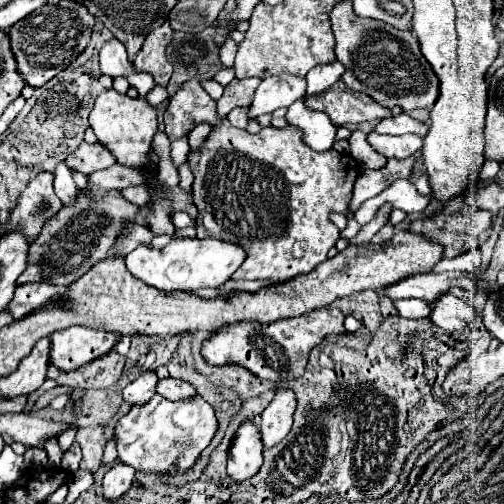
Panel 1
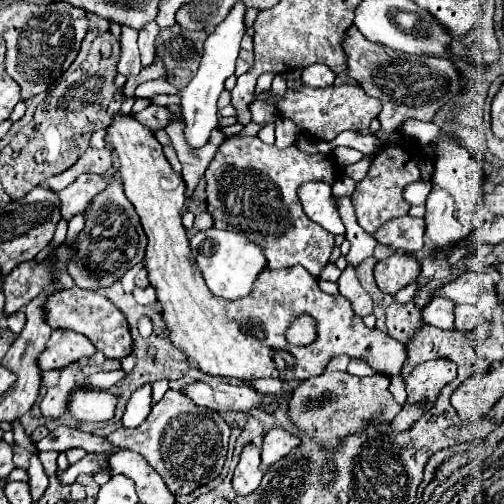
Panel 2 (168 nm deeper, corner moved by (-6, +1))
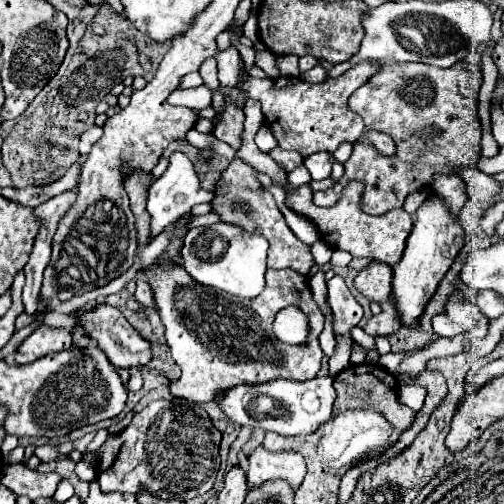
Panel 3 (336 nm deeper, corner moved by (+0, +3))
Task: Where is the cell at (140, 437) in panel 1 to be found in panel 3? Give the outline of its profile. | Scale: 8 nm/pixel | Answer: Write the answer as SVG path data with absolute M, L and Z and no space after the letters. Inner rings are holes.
M184 399L152 401L138 411L130 425L116 437L108 437L98 449L98 483L102 493L132 493L138 495L142 489L160 499L188 501L204 495L212 489L216 473L220 469L220 447L222 433L212 425L208 413ZM108 445L116 445L116 457L108 457Z

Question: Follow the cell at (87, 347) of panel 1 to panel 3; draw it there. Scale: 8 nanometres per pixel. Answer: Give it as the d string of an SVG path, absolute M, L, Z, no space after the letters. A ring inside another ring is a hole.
M40 325L16 349L16 363L18 365L32 363L32 361L40 359L42 355L70 349L70 345L72 345L72 337L66 329L54 329L54 327Z

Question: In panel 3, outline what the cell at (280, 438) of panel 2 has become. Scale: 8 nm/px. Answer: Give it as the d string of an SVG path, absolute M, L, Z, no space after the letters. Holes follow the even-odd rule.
M258 447L248 457L248 487L258 489L268 481L284 479L292 491L298 489L306 475L306 465L300 453L266 453L266 449Z

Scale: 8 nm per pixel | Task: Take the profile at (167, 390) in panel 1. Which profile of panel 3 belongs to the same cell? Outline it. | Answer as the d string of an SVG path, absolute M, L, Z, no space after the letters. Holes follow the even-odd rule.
M314 377L308 381L278 379L262 385L240 385L220 399L220 407L226 417L238 425L260 427L264 431L274 431L284 437L308 435L332 417L332 405L336 399L334 379L332 377Z

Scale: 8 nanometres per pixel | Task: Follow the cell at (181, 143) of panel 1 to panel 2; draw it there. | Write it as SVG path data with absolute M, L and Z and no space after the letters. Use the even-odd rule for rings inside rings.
M238 1L232 7L232 11L228 13L228 17L214 29L214 33L208 35L208 39L204 43L204 55L202 55L198 73L180 93L180 97L182 97L182 115L184 115L184 121L186 121L184 133L186 133L186 139L192 147L202 147L208 141L210 131L214 127L218 127L216 101L218 101L218 95L224 91L226 77L234 75L234 63L238 59L238 53L240 53L240 41L246 35L244 15L246 15L246 5L242 1Z

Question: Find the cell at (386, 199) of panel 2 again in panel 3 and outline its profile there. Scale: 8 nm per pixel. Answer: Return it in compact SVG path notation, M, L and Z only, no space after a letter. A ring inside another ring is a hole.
M462 59L448 69L438 69L422 63L384 63L382 71L374 75L366 85L356 89L348 107L364 121L364 129L376 129L388 133L398 153L394 157L382 157L370 149L370 145L358 143L344 163L344 175L326 191L316 191L314 205L334 205L344 185L362 177L366 181L366 193L362 197L362 211L368 215L382 215L396 207L402 207L406 197L414 191L430 187L436 175L456 175L460 167L476 167L480 161L480 117L478 117L478 91L482 87L480 65ZM448 95L448 109L444 103ZM444 113L448 113L448 133L444 145ZM434 125L438 137L432 141L414 139L414 133L422 127Z

